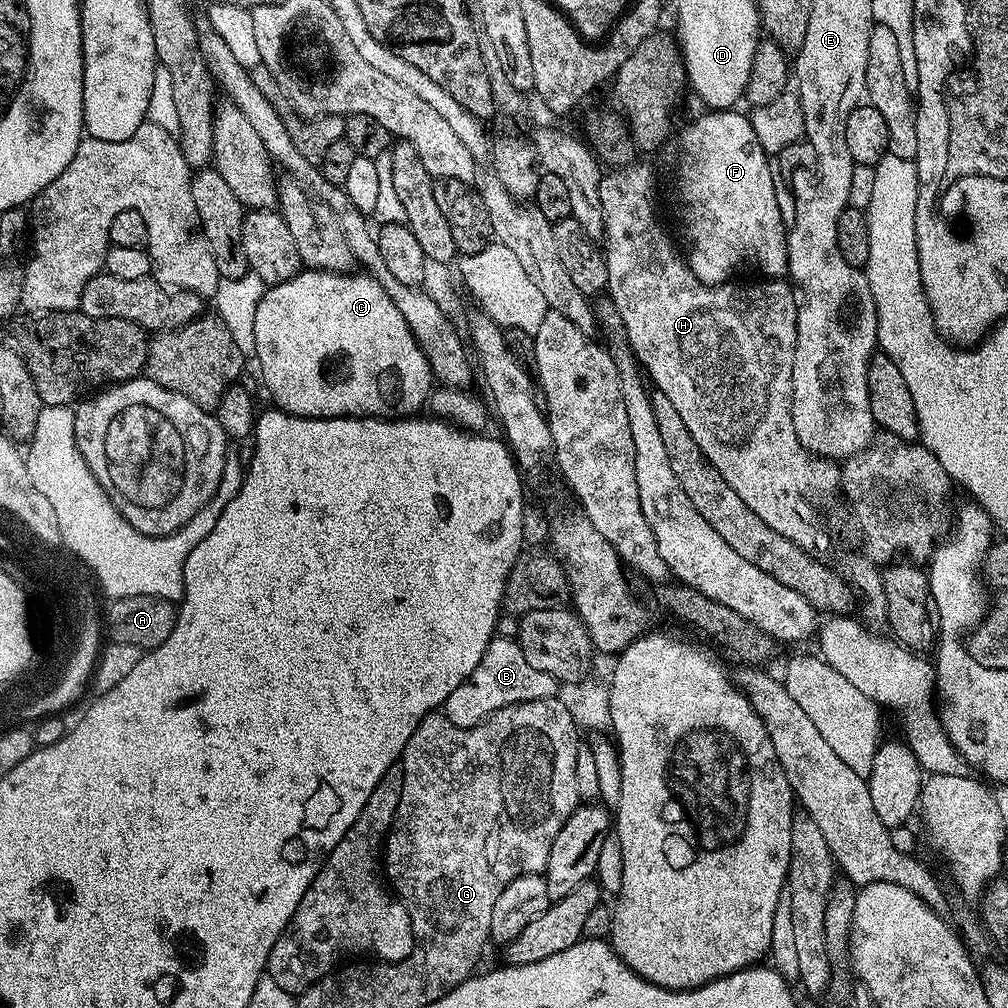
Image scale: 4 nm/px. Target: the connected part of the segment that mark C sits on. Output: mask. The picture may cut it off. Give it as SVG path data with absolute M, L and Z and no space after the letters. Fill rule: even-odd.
M302 270L294 278L281 284L271 285L265 291L254 319L254 342L256 343L255 362L260 363L260 376L272 395L277 409L288 412L291 416L308 416L312 420L329 420L335 416L374 416L382 420L398 420L412 418L417 415L419 408L423 409L428 403L428 395L434 387L434 377L430 362L424 350L420 348L410 326L398 312L398 307L390 300L375 277L369 274L352 276L348 272L318 272L315 270Z

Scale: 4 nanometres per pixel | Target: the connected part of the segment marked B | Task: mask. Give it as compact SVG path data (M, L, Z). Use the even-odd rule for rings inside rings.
M503 634L492 637L486 646L486 654L482 654L482 662L474 666L474 670L446 698L442 706L442 714L454 726L469 728L478 726L490 714L502 710L511 704L518 702L534 702L542 698L550 698L557 695L558 681L550 674L542 674L542 670L534 670L530 662L526 662L526 654L522 654L520 645L515 639L508 640Z

